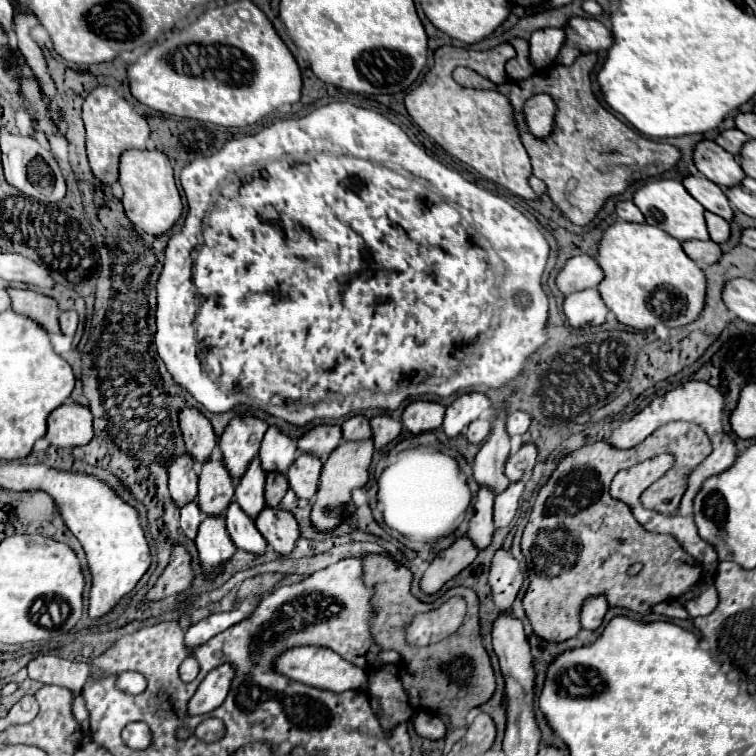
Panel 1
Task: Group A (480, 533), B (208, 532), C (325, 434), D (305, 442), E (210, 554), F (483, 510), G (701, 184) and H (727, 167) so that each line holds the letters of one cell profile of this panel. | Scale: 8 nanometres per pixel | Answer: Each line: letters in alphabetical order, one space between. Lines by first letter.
A F
B E
C D
G
H

